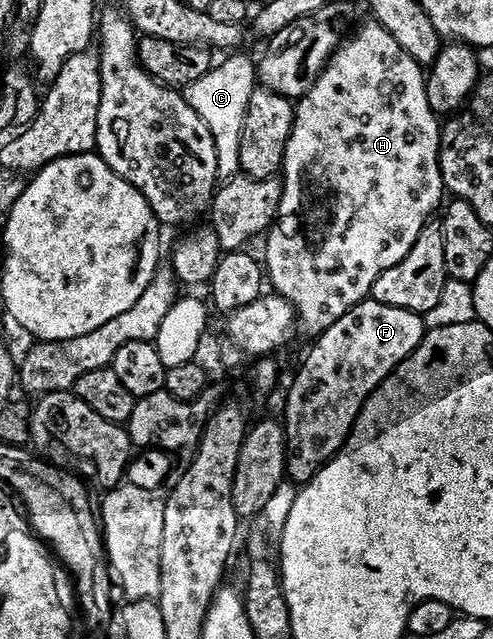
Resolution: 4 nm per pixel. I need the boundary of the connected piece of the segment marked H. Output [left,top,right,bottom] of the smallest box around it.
[262,23,446,334]

